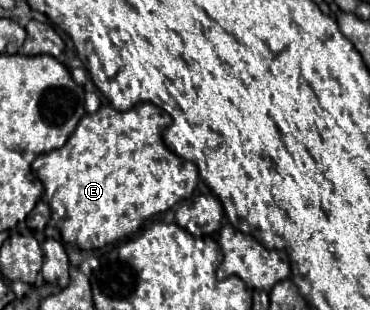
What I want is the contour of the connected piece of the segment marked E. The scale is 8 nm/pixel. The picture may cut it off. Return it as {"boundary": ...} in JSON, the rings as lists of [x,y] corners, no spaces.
{"boundary":[[[149,102],[135,104],[125,112],[111,106],[101,106],[97,112],[81,118],[63,148],[45,152],[33,160],[33,174],[43,182],[43,188],[57,188],[49,206],[59,216],[57,228],[63,242],[73,242],[83,250],[101,248],[137,232],[145,220],[169,210],[193,194],[199,180],[199,170],[193,162],[183,160],[163,144],[161,134],[169,124],[171,116]]]}

